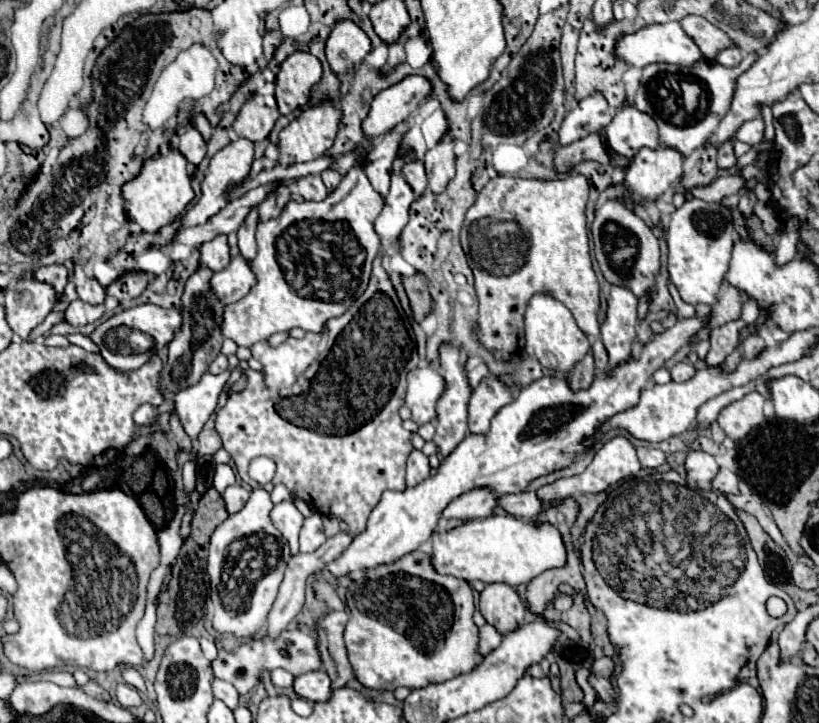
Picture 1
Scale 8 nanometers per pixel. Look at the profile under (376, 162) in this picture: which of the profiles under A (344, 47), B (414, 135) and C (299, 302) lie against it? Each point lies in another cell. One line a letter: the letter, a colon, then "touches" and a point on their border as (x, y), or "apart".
A: apart
B: touches (402, 138)
C: touches (370, 180)

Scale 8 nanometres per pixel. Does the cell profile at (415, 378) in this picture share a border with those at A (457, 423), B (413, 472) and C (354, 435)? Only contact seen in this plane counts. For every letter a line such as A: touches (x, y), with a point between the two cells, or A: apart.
A: touches (440, 394)
B: apart
C: touches (406, 382)

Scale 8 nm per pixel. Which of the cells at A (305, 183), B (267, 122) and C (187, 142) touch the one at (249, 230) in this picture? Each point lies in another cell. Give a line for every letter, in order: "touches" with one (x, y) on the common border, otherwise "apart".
A: apart
B: apart
C: apart

